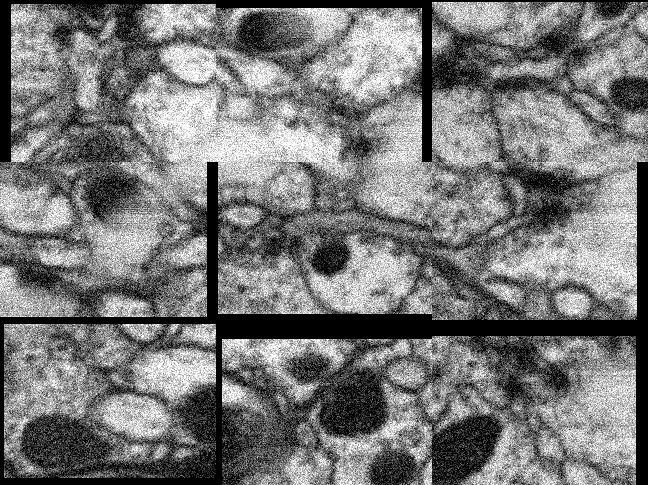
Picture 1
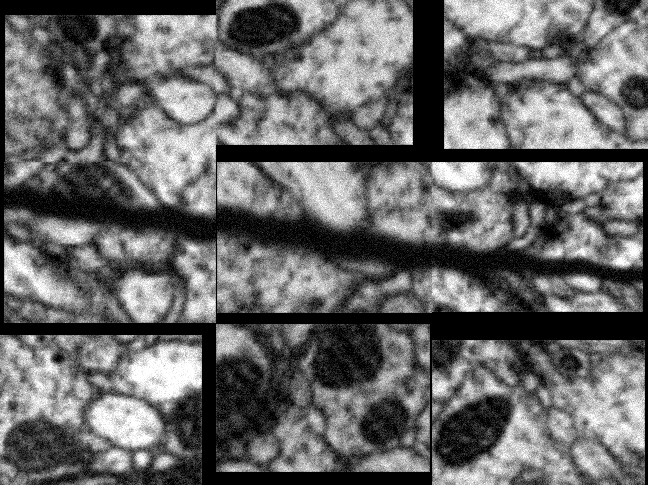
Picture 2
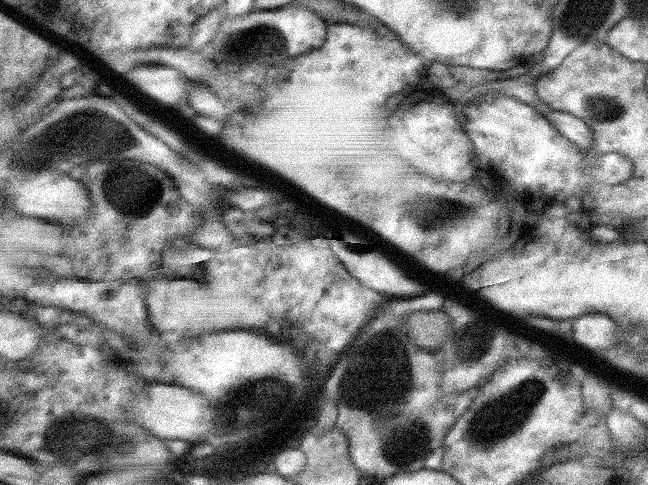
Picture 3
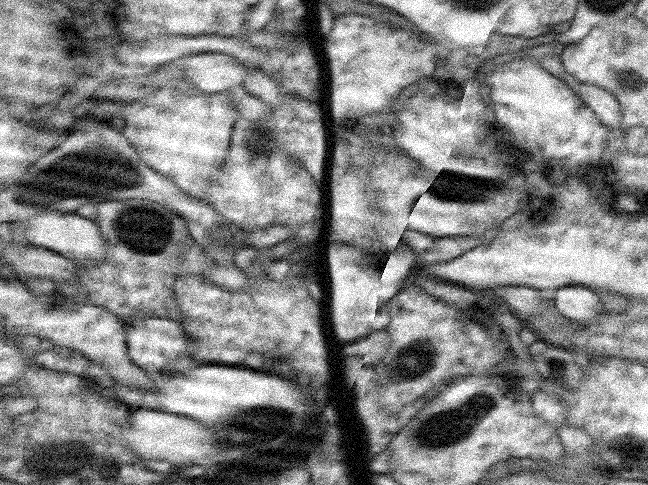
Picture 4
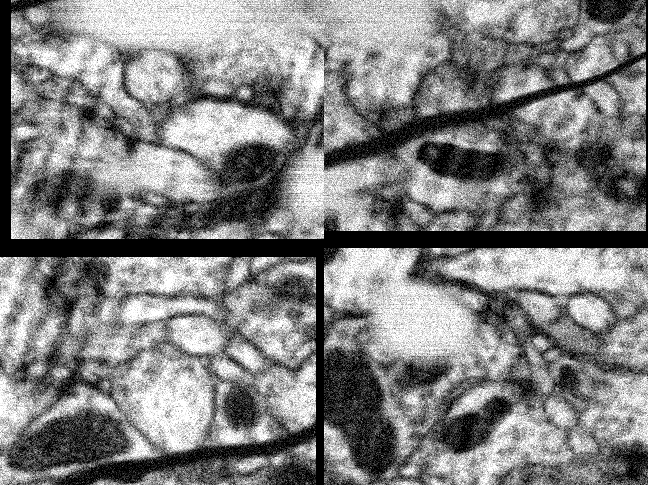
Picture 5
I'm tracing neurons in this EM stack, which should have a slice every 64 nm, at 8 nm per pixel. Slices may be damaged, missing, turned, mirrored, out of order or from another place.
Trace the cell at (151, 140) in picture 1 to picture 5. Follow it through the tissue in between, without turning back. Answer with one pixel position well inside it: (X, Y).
(168, 396)

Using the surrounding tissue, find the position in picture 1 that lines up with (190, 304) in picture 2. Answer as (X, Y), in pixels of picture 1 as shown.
(186, 329)

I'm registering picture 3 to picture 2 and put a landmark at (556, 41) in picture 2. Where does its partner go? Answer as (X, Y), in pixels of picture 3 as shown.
(516, 62)

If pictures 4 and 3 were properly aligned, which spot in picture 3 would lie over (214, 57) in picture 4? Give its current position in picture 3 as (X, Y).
(163, 71)

